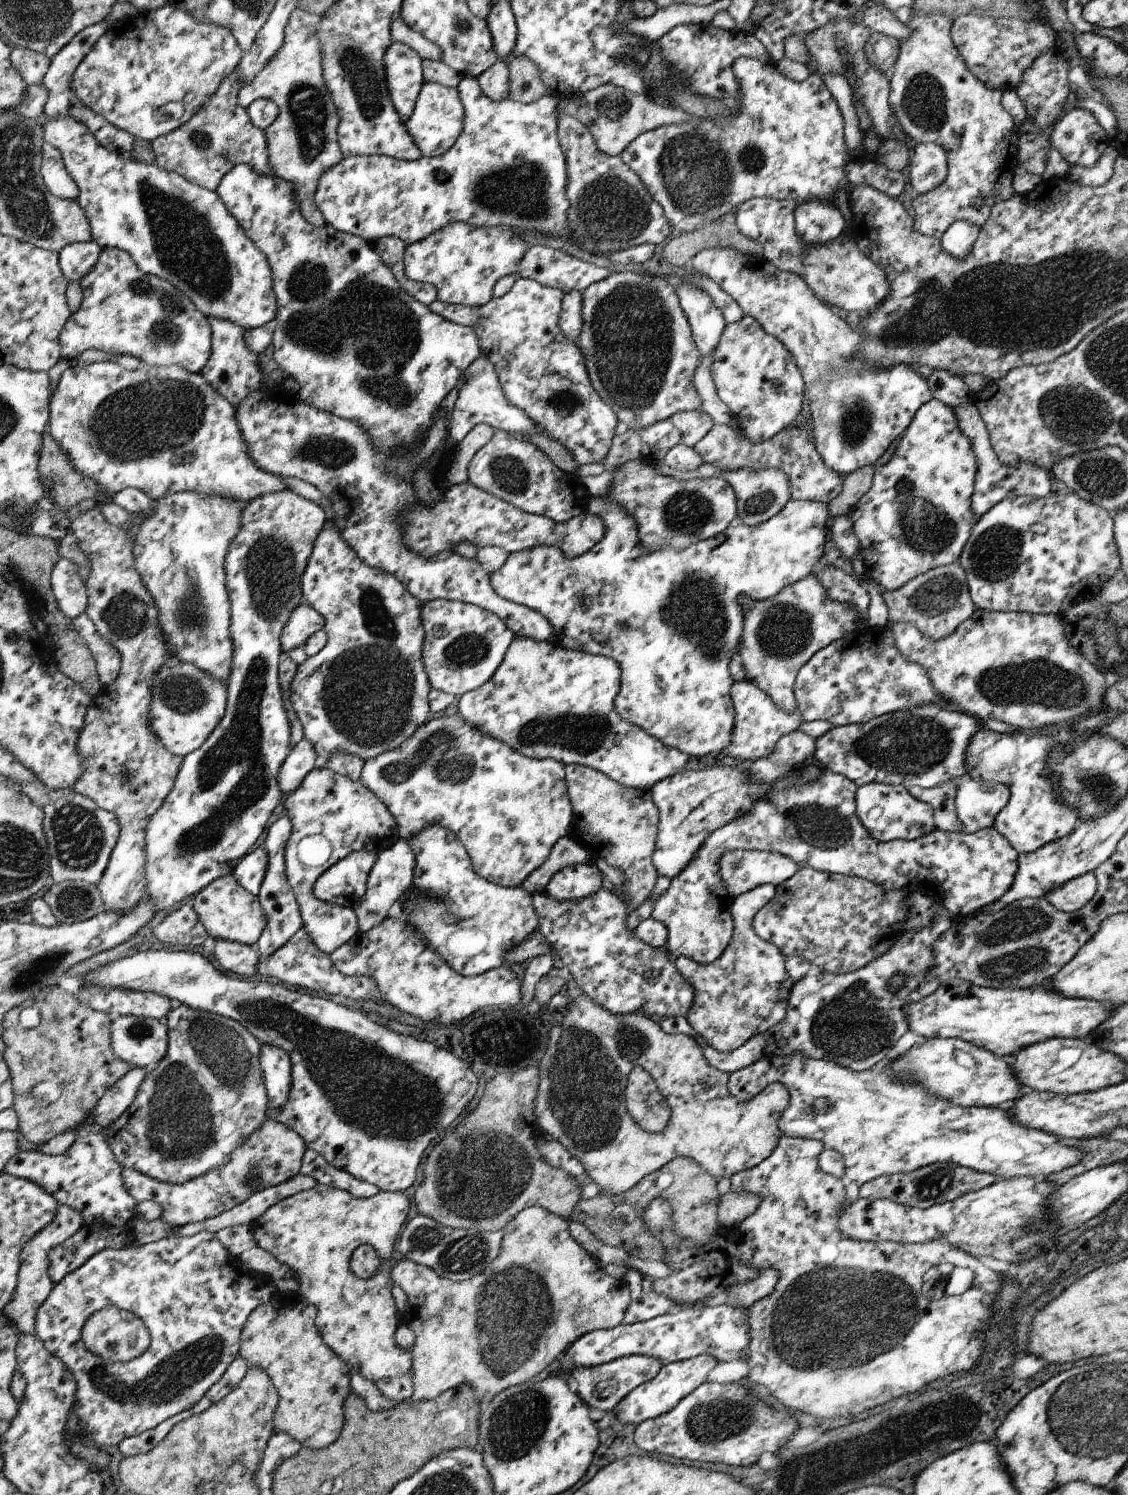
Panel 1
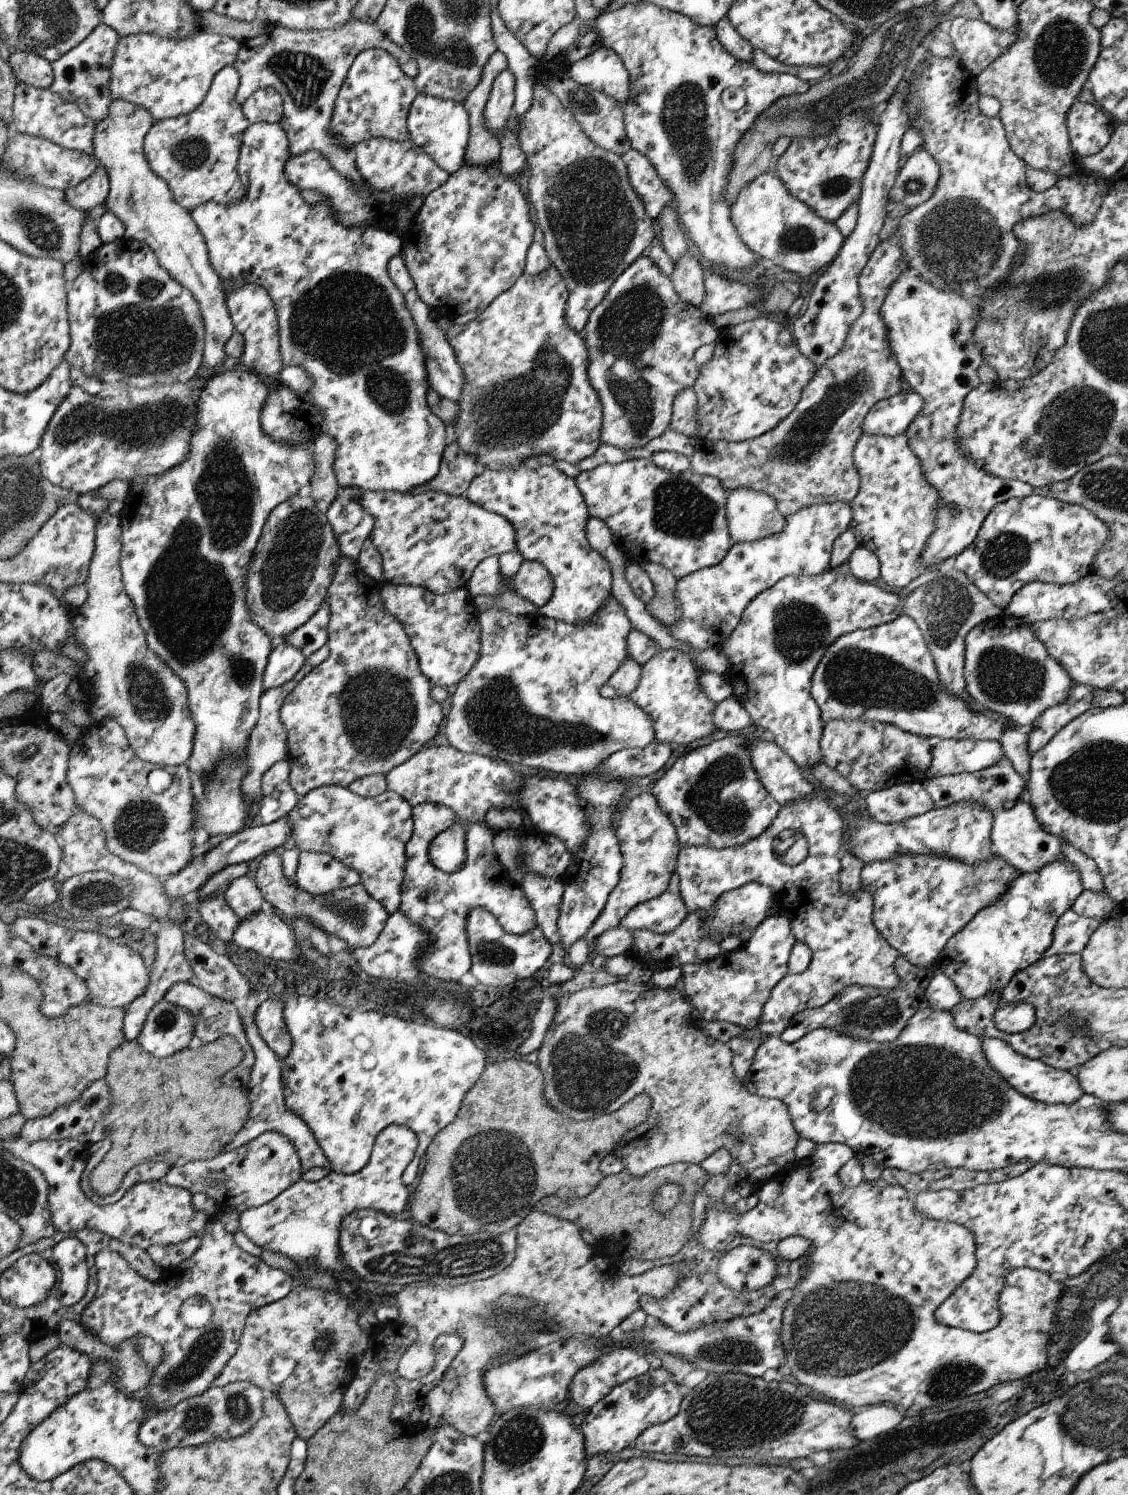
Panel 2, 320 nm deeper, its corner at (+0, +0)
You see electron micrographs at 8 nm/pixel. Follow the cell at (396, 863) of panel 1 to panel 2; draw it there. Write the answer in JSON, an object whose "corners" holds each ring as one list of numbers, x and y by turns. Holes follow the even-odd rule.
{"corners":[[275,852,261,857,255,870,255,884,261,891,263,900,271,904,271,908,283,912,292,918,296,927,300,919,305,919,331,936,337,936,346,942,349,950,365,948,378,940,389,915,382,903,376,901,368,887,357,883,348,887,335,889,331,893,311,895,289,881,281,871,281,861]]}

